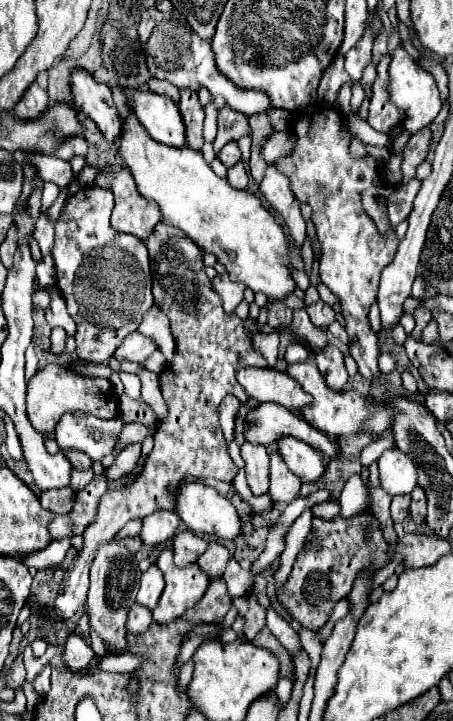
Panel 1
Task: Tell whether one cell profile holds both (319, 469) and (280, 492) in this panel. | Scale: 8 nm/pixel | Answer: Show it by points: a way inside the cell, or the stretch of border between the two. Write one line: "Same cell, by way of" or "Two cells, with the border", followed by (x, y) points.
Two cells, with the border (273, 448), (277, 451), (277, 454), (281, 455), (281, 458), (285, 461), (285, 466), (288, 466), (288, 469), (294, 475), (297, 475), (303, 484)

